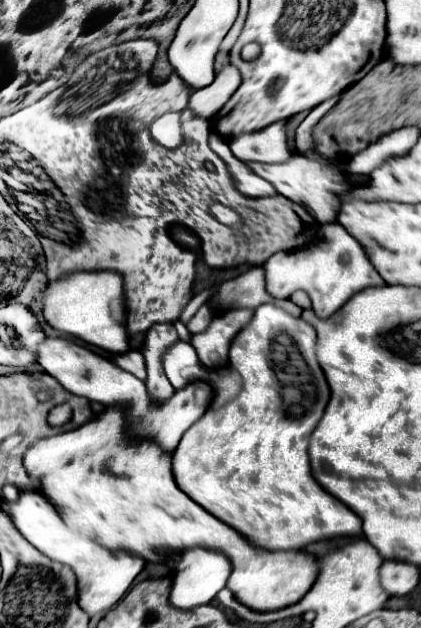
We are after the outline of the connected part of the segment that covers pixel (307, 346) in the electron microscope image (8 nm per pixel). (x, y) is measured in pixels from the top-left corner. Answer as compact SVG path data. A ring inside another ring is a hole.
M265 303L261 307L255 309L255 315L251 319L251 323L235 337L233 345L231 345L231 367L235 365L237 373L243 377L243 389L241 393L225 403L223 407L209 407L209 411L197 421L193 423L193 427L189 427L189 431L181 437L179 447L173 455L173 477L177 487L181 487L181 491L185 491L185 495L189 495L191 499L197 499L197 503L201 503L201 507L205 507L205 511L213 511L213 515L217 515L217 519L221 519L223 523L229 523L229 527L233 527L239 535L245 535L245 539L249 539L249 543L253 543L253 547L261 547L265 551L289 551L289 549L303 549L309 543L321 541L321 539L331 539L331 537L341 537L341 535L349 535L349 537L357 537L361 535L361 519L339 499L335 499L333 495L329 495L313 477L311 477L311 467L309 467L309 457L307 457L307 445L309 445L309 435L313 433L313 429L317 427L319 419L323 417L325 405L329 401L329 385L325 381L325 375L317 363L315 357L315 329L313 325L309 325L305 319L301 317L291 317L287 311L283 311L281 307L275 307L275 303Z

